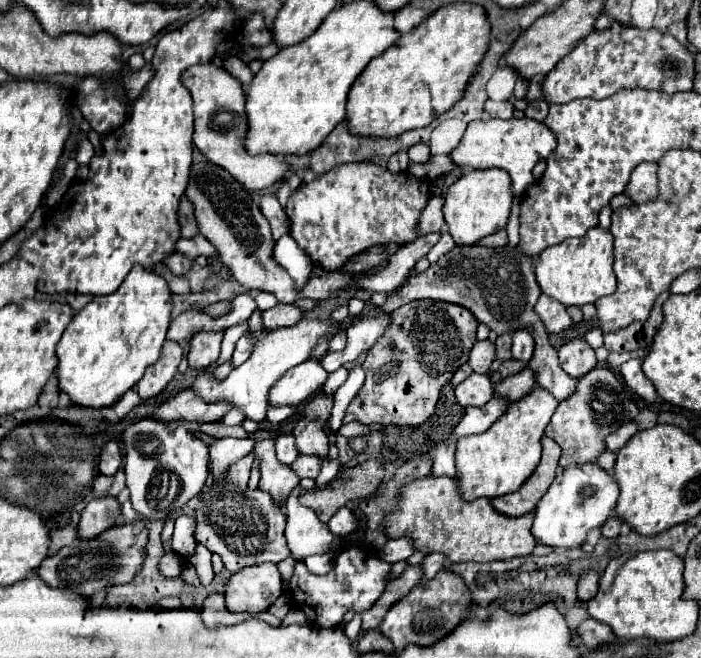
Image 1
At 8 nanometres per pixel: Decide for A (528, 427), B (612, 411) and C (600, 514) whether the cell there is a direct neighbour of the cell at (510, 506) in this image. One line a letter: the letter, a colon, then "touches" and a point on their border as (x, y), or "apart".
A: touches (529, 475)
B: touches (559, 446)
C: touches (546, 490)

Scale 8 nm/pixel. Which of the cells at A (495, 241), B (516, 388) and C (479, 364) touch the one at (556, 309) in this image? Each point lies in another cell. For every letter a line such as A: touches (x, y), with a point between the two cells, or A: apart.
A: apart
B: apart
C: apart

